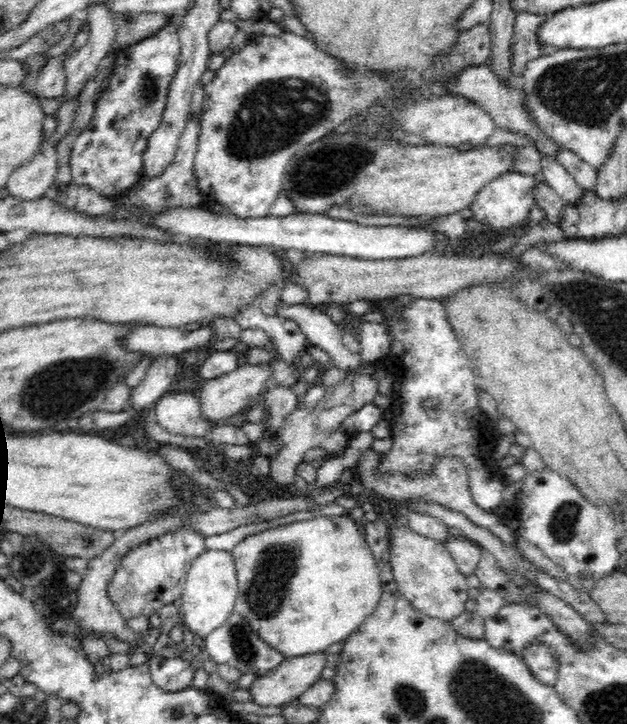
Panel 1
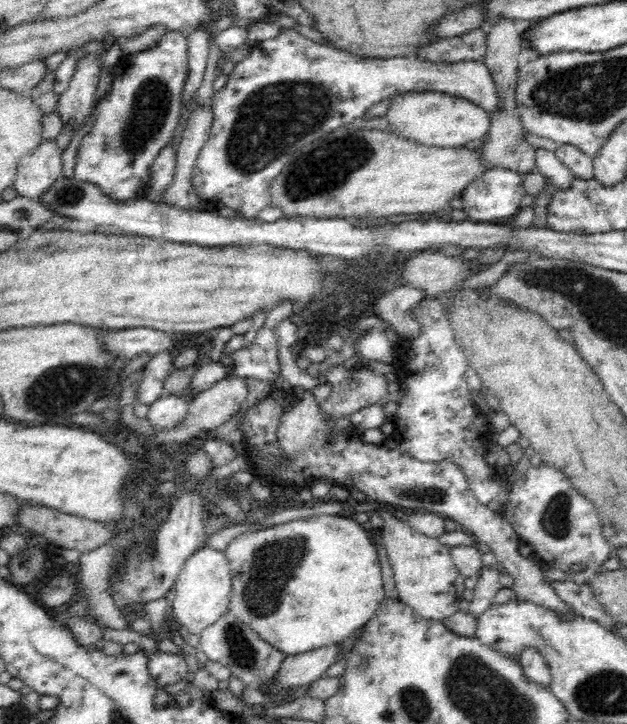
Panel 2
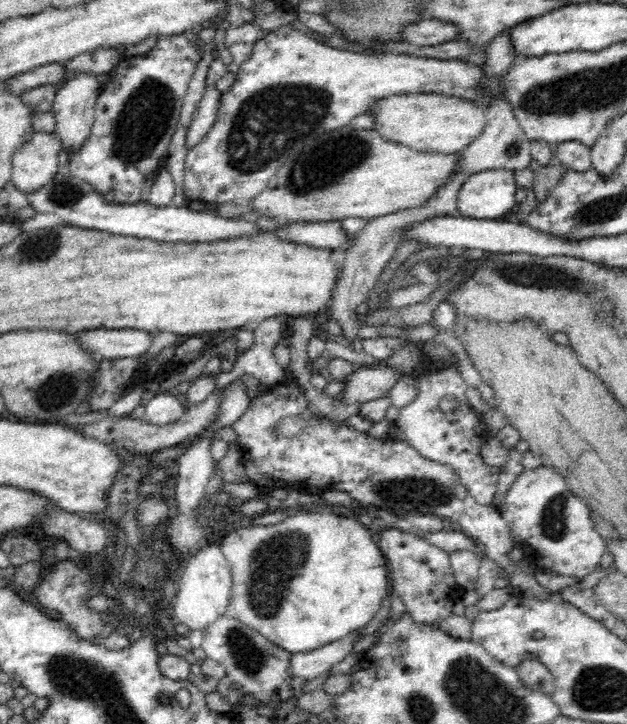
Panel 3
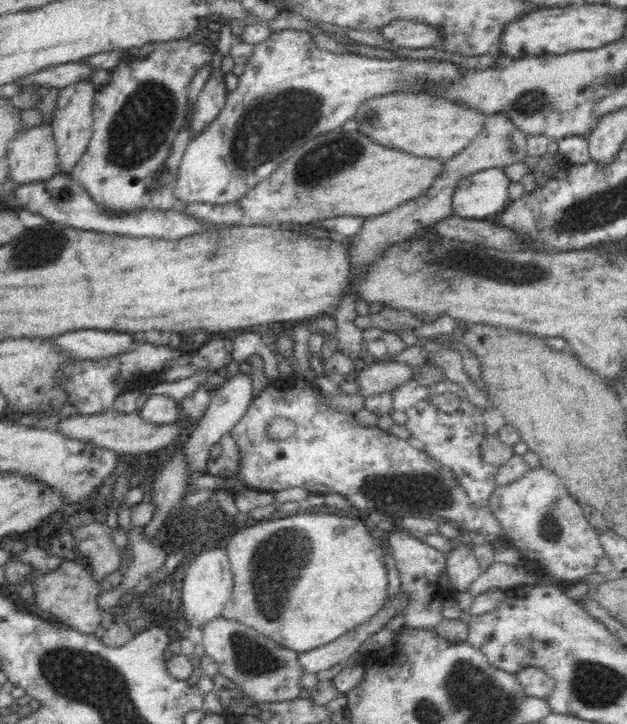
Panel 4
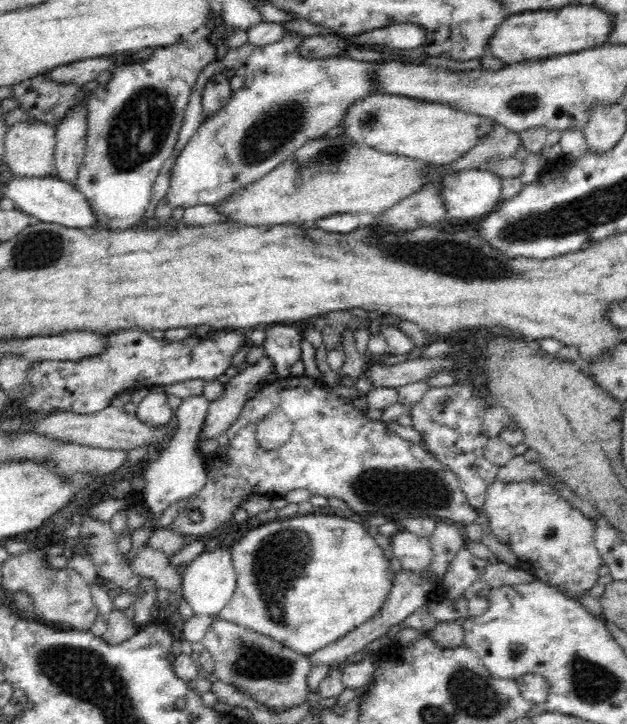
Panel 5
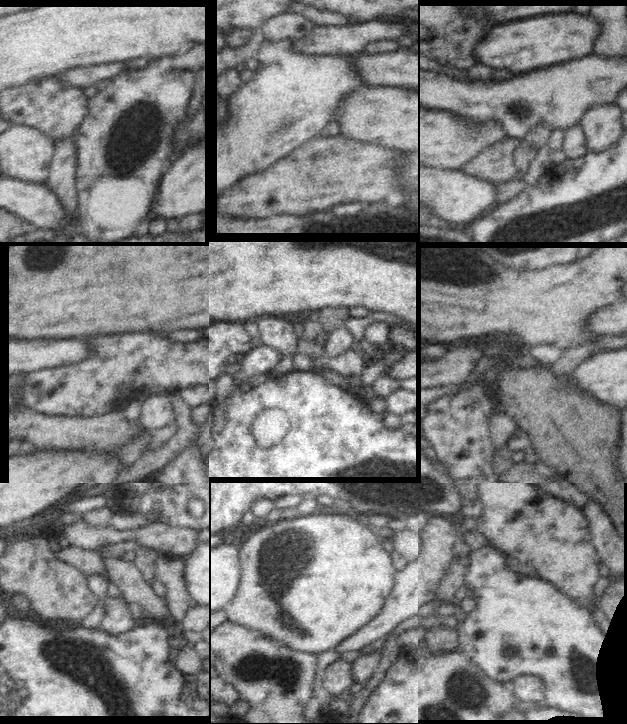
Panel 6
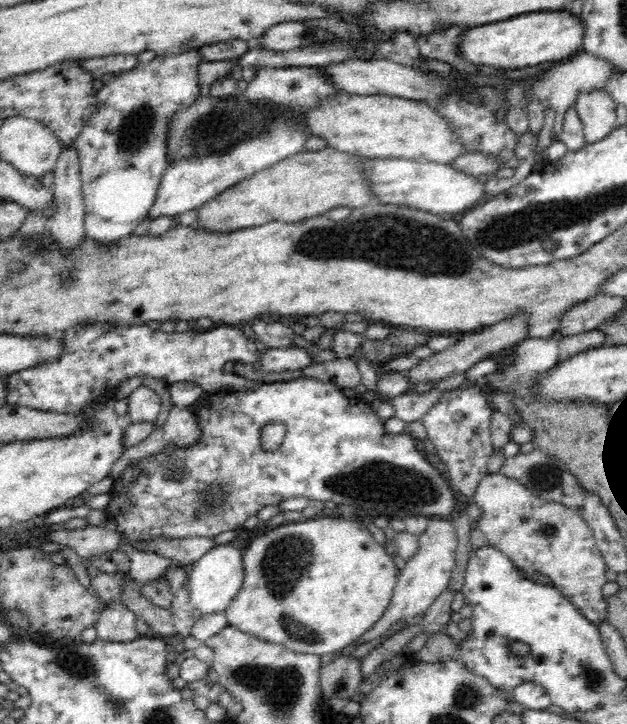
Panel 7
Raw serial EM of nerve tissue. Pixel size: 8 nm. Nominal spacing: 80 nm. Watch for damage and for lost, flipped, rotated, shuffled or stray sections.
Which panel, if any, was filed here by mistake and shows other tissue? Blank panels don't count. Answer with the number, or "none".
none

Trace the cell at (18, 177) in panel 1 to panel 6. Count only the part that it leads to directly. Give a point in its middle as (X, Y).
(25, 154)

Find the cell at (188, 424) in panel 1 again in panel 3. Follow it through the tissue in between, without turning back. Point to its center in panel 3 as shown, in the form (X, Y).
(164, 409)

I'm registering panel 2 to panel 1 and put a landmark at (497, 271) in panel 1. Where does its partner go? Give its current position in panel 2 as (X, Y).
(493, 264)

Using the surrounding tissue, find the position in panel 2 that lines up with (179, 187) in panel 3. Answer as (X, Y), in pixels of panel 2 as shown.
(179, 187)

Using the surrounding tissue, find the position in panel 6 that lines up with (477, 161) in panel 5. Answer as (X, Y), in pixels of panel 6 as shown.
(479, 166)

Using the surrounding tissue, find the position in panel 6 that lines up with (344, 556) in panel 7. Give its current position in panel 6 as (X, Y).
(345, 554)

